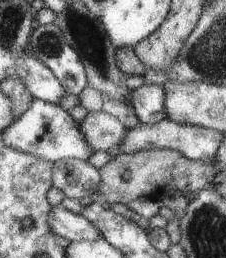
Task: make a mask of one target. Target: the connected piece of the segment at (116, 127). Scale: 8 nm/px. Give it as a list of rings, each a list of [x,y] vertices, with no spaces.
[[[89,112],[79,122],[81,133],[94,151],[104,152],[117,148],[127,133],[127,128],[118,118],[107,112]]]

